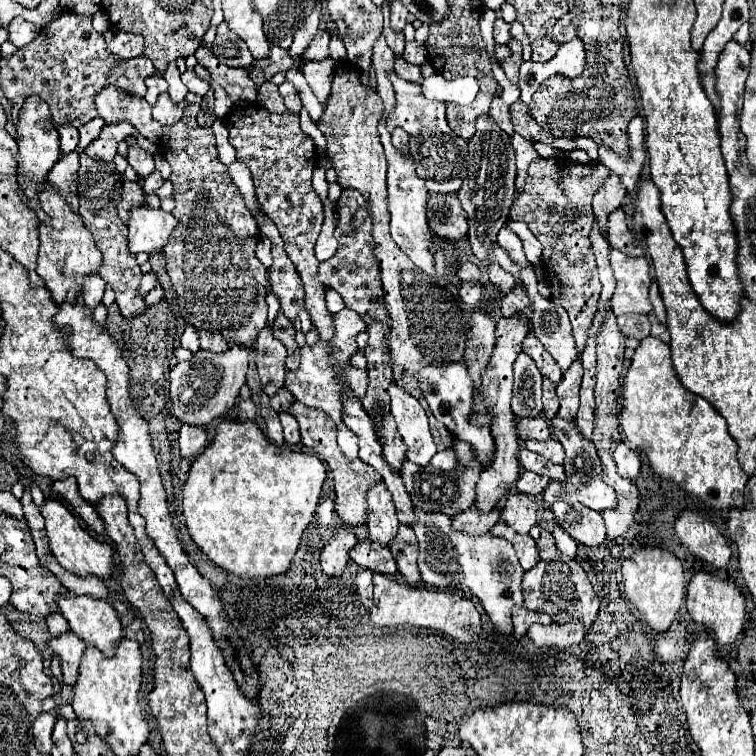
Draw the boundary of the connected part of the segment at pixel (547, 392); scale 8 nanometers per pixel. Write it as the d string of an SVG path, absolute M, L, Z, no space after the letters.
M543 377L543 415L547 419L553 419L557 415L557 409L559 409L555 387L557 385L553 385L547 377Z

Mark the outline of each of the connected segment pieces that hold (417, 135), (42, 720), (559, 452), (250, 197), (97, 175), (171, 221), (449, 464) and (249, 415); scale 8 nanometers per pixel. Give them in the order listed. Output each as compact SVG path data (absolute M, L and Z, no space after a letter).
M389 73L389 81L395 89L395 109L387 117L387 131L393 133L395 127L401 127L411 137L411 155L417 163L417 175L425 181L429 193L457 193L465 177L465 153L467 141L457 137L445 119L445 103L427 101L421 95L417 83L409 83L395 73Z
M47 711L41 713L35 723L33 723L33 735L35 735L35 747L39 753L51 753L53 741L51 741L51 733L57 721L57 711Z
M547 439L547 441L525 441L525 447L529 451L535 451L543 457L547 457L549 461L557 463L557 465L563 465L563 459L565 459L565 451L561 447L559 441L555 439Z
M235 161L233 165L229 165L229 175L233 177L233 181L235 181L237 189L241 191L241 195L243 195L243 199L245 199L247 209L251 209L251 213L255 215L255 213L257 213L257 207L261 209L261 205L259 205L259 201L257 201L257 197L255 197L253 181L251 181L251 173L249 173L249 169L245 167L245 163Z
M81 153L81 167L79 167L79 215L85 219L85 227L93 233L95 245L103 253L103 265L99 269L99 275L105 279L105 283L115 291L115 303L119 305L119 311L123 317L131 319L137 315L143 315L147 305L145 297L137 293L141 283L141 269L135 261L135 255L127 251L127 225L117 215L117 201L121 195L121 175L115 171L113 163L95 161Z
M141 205L129 213L129 251L133 253L153 253L163 249L177 219L163 209L153 209L151 205Z
M452 448L441 451L437 453L437 457L433 457L433 467L439 469L440 471L451 471L453 467L457 464L457 457Z
M243 385L241 387L241 393L239 393L239 403L237 403L237 411L239 411L239 419L241 421L255 421L255 403L251 401L251 393L249 393L249 387Z

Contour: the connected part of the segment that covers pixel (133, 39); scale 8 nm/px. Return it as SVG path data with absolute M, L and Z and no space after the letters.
M107 29L103 33L107 41L107 49L121 59L133 59L143 55L143 37L135 33L117 33L117 29Z

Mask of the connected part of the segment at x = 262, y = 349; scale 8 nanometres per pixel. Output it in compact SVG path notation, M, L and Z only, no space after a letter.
M265 327L255 341L255 363L261 377L261 385L269 397L273 397L285 381L285 357L287 349L277 341L269 327Z

